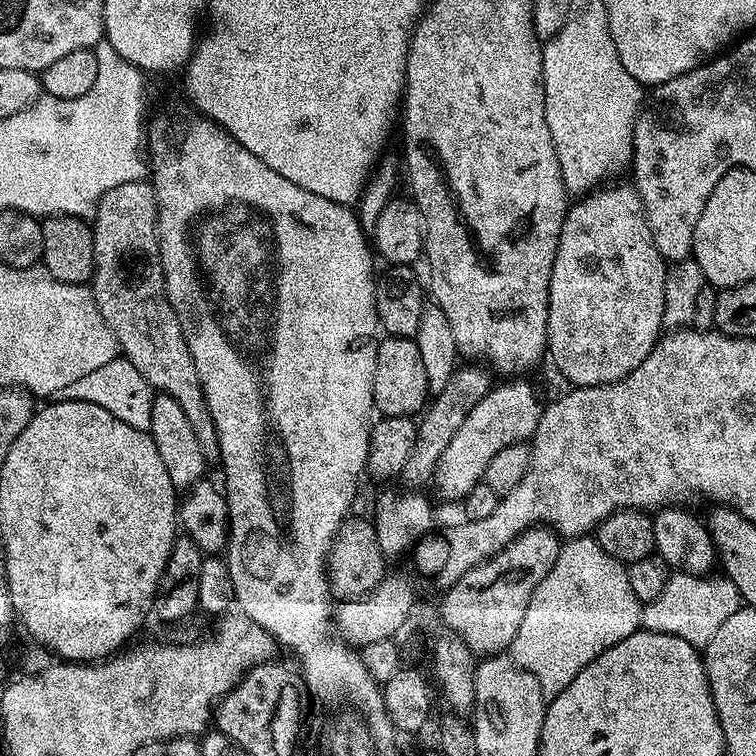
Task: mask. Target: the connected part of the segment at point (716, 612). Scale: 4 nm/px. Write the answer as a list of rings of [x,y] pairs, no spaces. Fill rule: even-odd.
[[[680,570],[669,575],[666,586],[658,598],[643,605],[640,623],[647,631],[674,634],[702,650],[714,638],[718,626],[730,618],[740,607],[740,591],[727,578],[715,580],[712,574],[697,574],[695,571]]]

